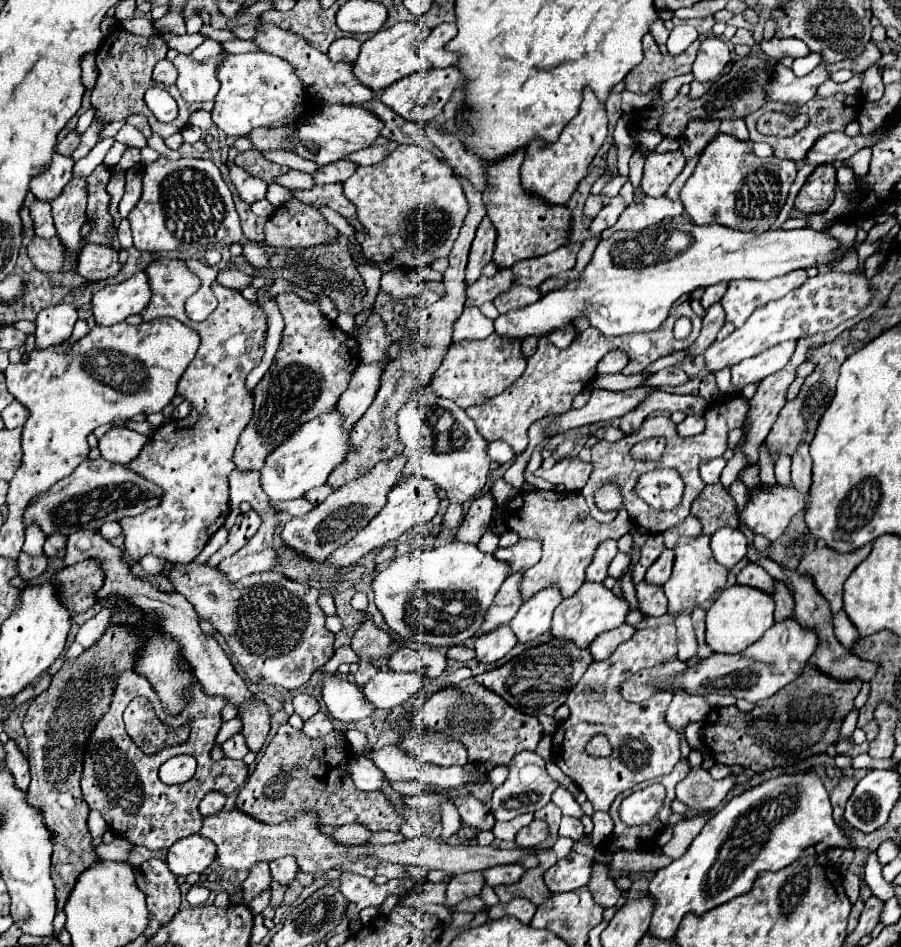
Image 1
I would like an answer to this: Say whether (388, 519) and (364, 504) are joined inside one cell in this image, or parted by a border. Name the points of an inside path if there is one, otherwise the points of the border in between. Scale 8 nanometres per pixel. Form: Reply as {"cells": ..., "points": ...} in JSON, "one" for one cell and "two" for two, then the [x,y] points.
{"cells":"two","points":[[358,533],[365,529],[366,525],[374,517],[378,516],[378,513],[382,512],[392,489]]}

